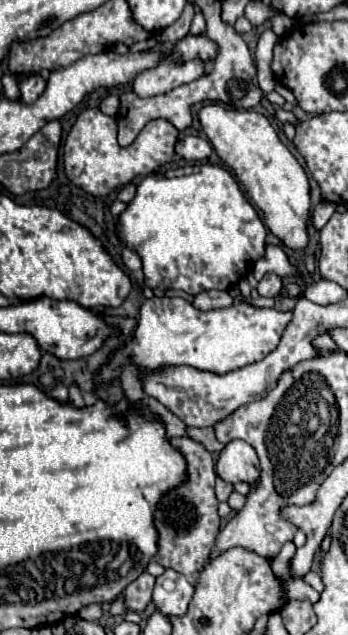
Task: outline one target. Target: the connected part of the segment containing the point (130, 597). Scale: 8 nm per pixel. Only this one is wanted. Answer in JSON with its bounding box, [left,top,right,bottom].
[125,572,155,612]

